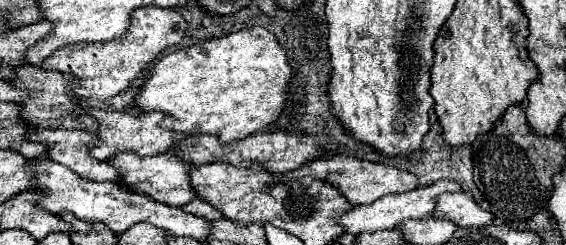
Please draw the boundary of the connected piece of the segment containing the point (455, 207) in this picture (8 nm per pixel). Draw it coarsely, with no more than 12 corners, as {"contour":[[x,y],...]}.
{"contour":[[466,192],[440,194],[432,216],[460,228],[492,224]]}

